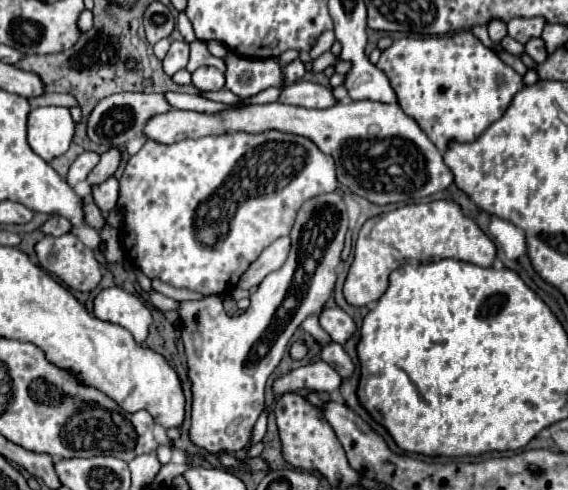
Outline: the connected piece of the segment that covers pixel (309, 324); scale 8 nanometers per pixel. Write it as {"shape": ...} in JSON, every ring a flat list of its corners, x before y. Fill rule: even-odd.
{"shape":[[314,314,314,316,308,316,308,318,302,322,302,330,308,332,308,334,312,334,312,336,314,336,316,340,320,340,320,342,328,342,328,340,330,340,328,334,320,328,316,314]]}

